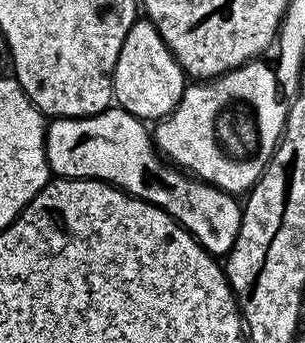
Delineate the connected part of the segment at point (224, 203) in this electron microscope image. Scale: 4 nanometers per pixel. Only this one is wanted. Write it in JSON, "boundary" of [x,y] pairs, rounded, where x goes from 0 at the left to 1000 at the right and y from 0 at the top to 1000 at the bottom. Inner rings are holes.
{"boundary":[[[361,315],[282,344],[170,347],[148,370],[148,440],[184,516],[308,519],[521,603],[692,743],[748,743],[770,688],[784,688],[793,592],[741,554],[662,531],[544,466],[502,411],[492,370],[430,327]]]}

